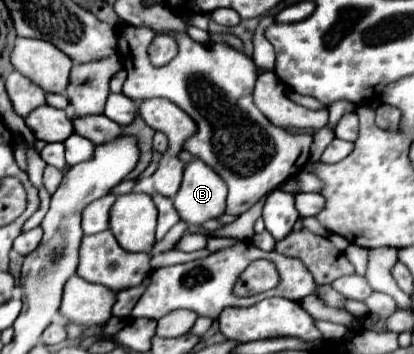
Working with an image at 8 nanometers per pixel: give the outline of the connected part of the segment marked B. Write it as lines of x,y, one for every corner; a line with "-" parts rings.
201,159
185,165
183,183
173,199
175,209
189,225
201,225
225,213
225,181

